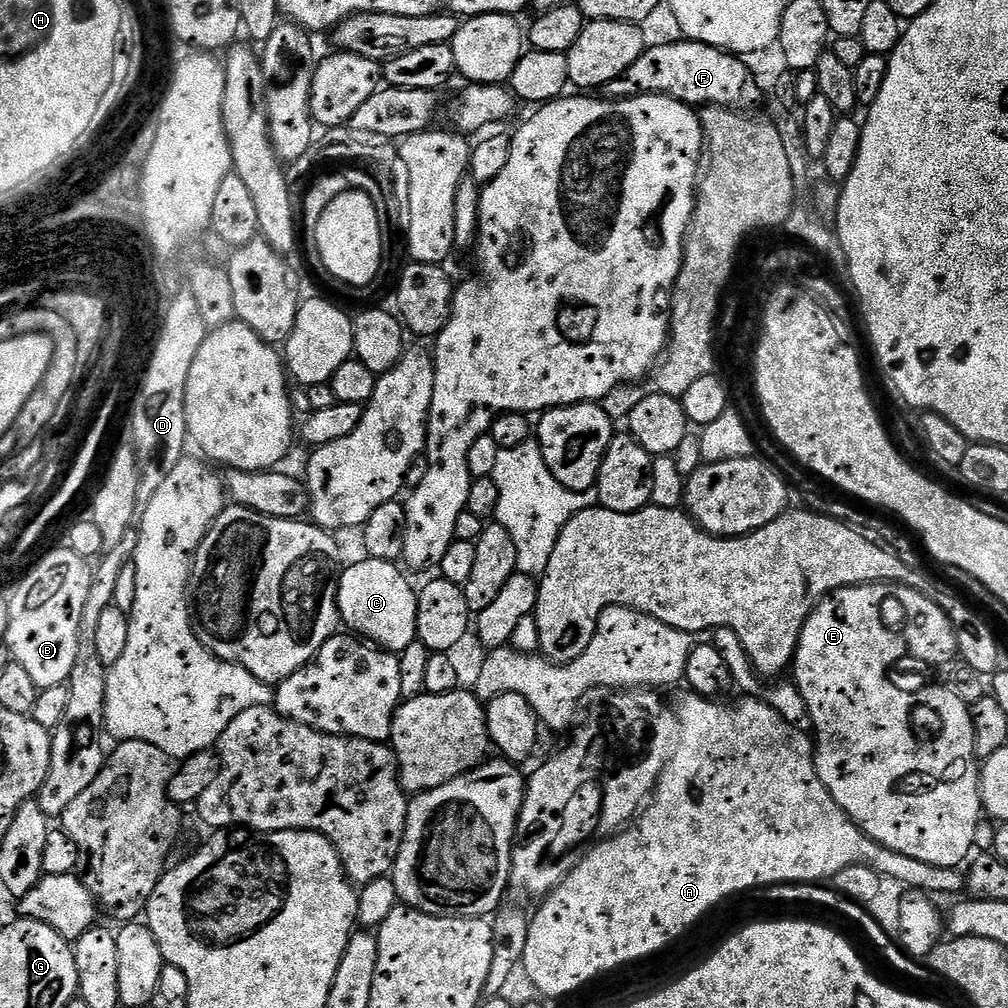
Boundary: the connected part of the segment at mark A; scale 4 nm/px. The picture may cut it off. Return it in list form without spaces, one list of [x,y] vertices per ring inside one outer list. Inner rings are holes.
[[[687,694],[674,704],[678,725],[678,743],[673,747],[668,763],[660,770],[654,791],[647,801],[646,807],[623,830],[593,843],[588,853],[572,868],[572,873],[561,879],[560,885],[539,901],[536,913],[531,913],[528,922],[528,937],[524,951],[524,966],[531,982],[541,997],[548,998],[552,992],[568,992],[568,988],[576,988],[576,984],[584,984],[584,980],[596,976],[596,972],[604,972],[612,968],[612,964],[621,964],[624,960],[632,960],[632,956],[645,956],[652,948],[660,948],[664,940],[676,936],[684,924],[693,924],[696,916],[704,913],[704,908],[712,905],[712,900],[728,902],[728,892],[735,892],[738,897],[743,888],[750,893],[758,890],[763,884],[787,885],[789,882],[810,882],[815,876],[829,876],[837,869],[854,866],[855,862],[867,860],[867,864],[879,869],[879,874],[888,876],[896,884],[906,882],[916,888],[931,889],[936,896],[953,896],[964,892],[966,876],[960,868],[946,866],[930,866],[930,862],[918,862],[918,858],[906,858],[906,854],[898,854],[898,850],[890,850],[878,841],[871,840],[857,824],[850,819],[834,802],[834,798],[826,790],[822,778],[818,778],[814,744],[807,731],[795,728],[778,710],[768,705],[767,699],[748,698],[752,700],[736,700],[733,704],[720,704],[719,699],[707,696]]]

